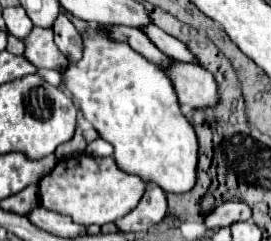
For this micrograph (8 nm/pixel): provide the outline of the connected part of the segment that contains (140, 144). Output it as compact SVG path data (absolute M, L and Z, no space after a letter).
M89 25L89 33L83 35L83 43L83 59L67 67L65 87L75 99L79 99L83 117L93 123L101 139L113 145L113 157L119 169L131 175L139 175L145 183L159 185L165 193L191 191L197 183L199 145L193 125L185 119L179 109L175 91L171 89L171 81L167 81L167 75L145 57L139 57L139 53L135 53L129 45L115 45L115 41L107 41L107 37L99 33L97 25Z

